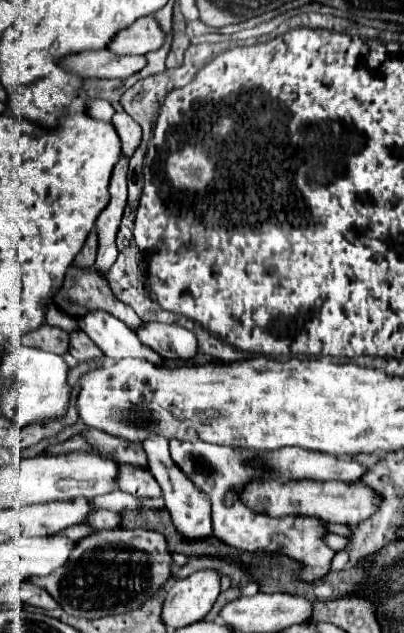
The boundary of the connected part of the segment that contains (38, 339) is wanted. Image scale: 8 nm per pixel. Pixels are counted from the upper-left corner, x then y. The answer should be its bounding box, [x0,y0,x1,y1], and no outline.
[19,324,67,354]

